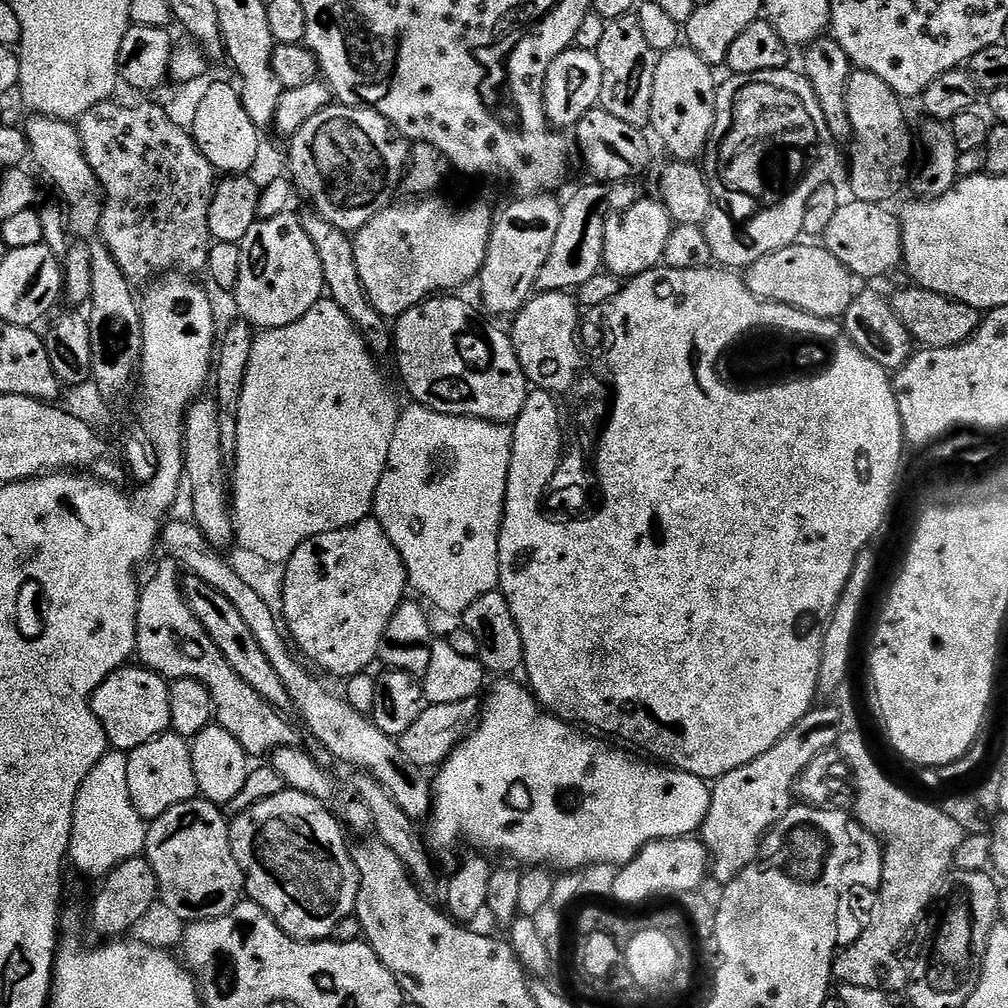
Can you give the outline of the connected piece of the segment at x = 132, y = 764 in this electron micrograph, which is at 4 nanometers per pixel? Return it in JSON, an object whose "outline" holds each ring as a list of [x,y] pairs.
{"outline":[[[169,730],[158,738],[138,746],[128,753],[126,782],[130,782],[130,802],[145,822],[158,819],[166,810],[187,800],[197,799],[194,762],[189,741]]]}

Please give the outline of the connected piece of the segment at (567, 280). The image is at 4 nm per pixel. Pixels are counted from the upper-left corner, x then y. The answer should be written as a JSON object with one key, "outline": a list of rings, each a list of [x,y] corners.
{"outline":[[[588,182],[585,188],[580,188],[572,197],[568,204],[562,207],[562,222],[558,225],[558,234],[554,238],[554,246],[550,246],[550,258],[546,258],[546,266],[538,270],[536,286],[540,292],[568,292],[569,290],[578,290],[582,282],[589,278],[594,278],[604,268],[604,221],[605,213],[600,213],[600,203],[607,198],[610,192],[609,185],[599,182]]]}

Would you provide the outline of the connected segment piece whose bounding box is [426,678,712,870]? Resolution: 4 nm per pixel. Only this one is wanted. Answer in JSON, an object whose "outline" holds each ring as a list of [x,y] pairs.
{"outline":[[[500,678],[497,680],[500,681],[493,686],[492,693],[490,693],[490,688],[487,695],[483,697],[482,711],[474,731],[461,740],[460,745],[452,751],[435,773],[434,783],[432,784],[432,811],[430,819],[427,821],[427,824],[429,823],[428,832],[426,828],[426,836],[433,849],[452,848],[459,840],[468,839],[476,847],[473,849],[483,850],[488,854],[505,852],[506,855],[521,860],[521,862],[516,862],[524,866],[547,865],[552,870],[585,870],[584,868],[590,867],[591,864],[623,866],[631,862],[650,842],[655,840],[679,840],[699,833],[706,814],[710,810],[712,794],[709,781],[698,778],[694,774],[686,774],[685,772],[675,771],[668,766],[661,766],[656,762],[643,764],[642,761],[635,760],[630,753],[623,752],[623,750],[628,751],[623,747],[620,747],[621,749],[611,748],[607,744],[607,742],[609,743],[607,739],[597,738],[595,735],[573,726],[569,721],[562,720],[559,716],[553,716],[551,712],[541,708],[531,691],[521,681],[520,685],[516,678]]]}

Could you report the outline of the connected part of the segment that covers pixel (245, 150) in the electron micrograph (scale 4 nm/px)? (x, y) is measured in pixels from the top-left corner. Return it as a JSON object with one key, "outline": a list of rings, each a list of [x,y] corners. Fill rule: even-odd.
{"outline":[[[214,82],[210,86],[202,106],[198,109],[191,134],[204,157],[220,174],[251,173],[251,168],[260,156],[261,129],[257,128],[254,122],[250,122],[250,114],[246,114],[239,91],[235,87],[232,89],[228,84]]]}

